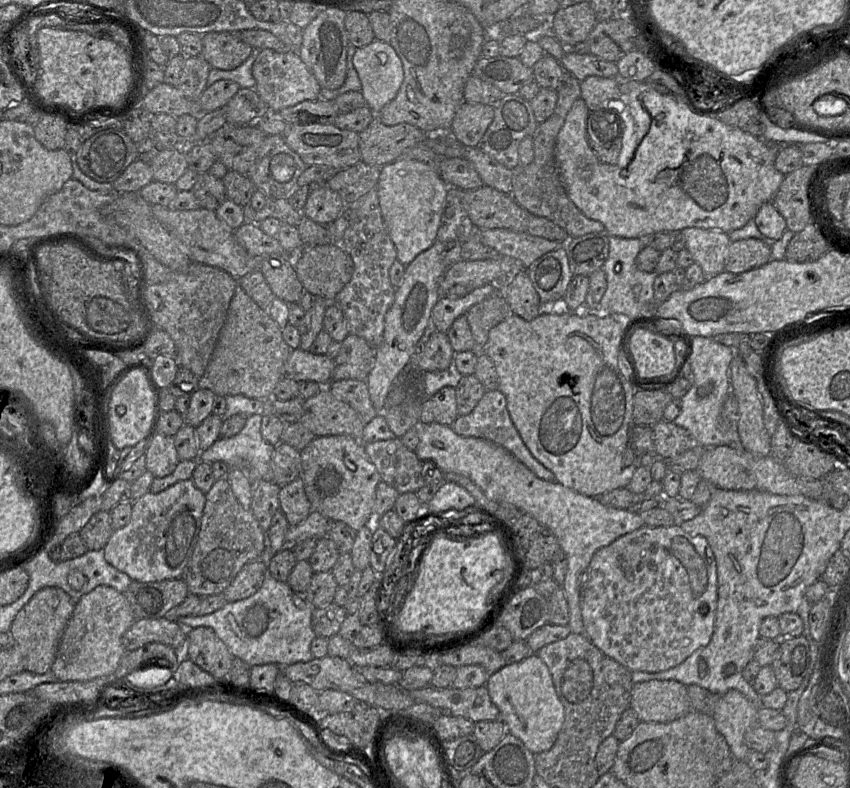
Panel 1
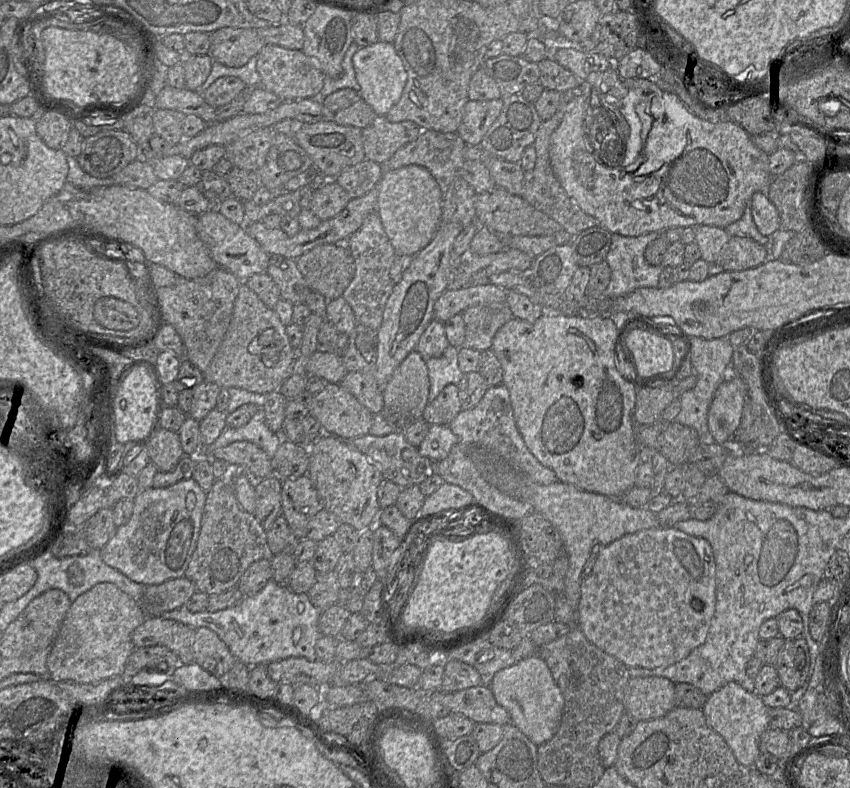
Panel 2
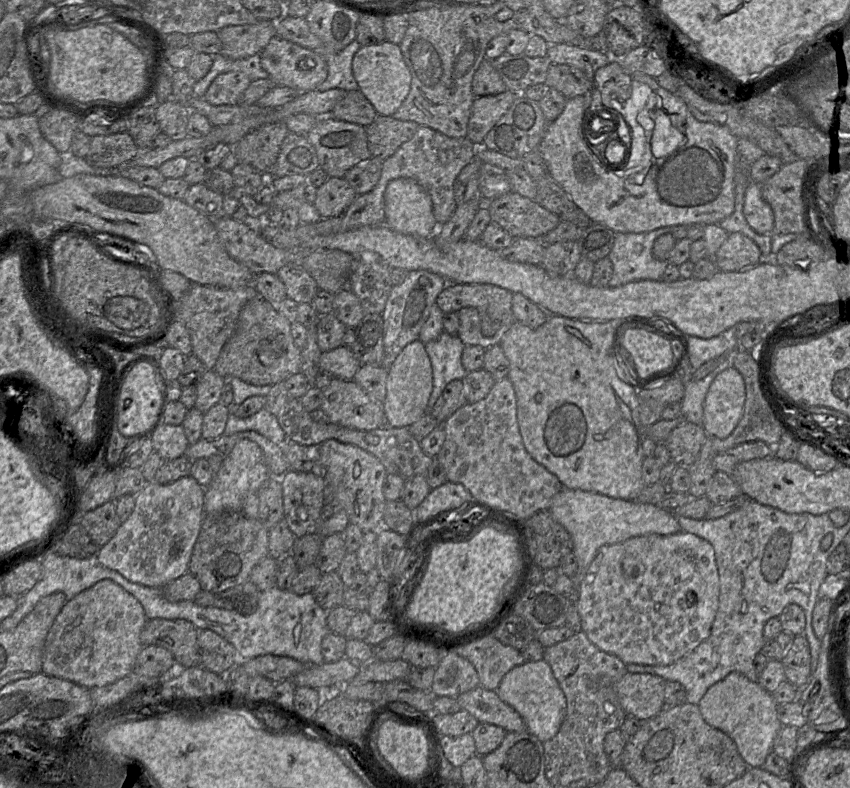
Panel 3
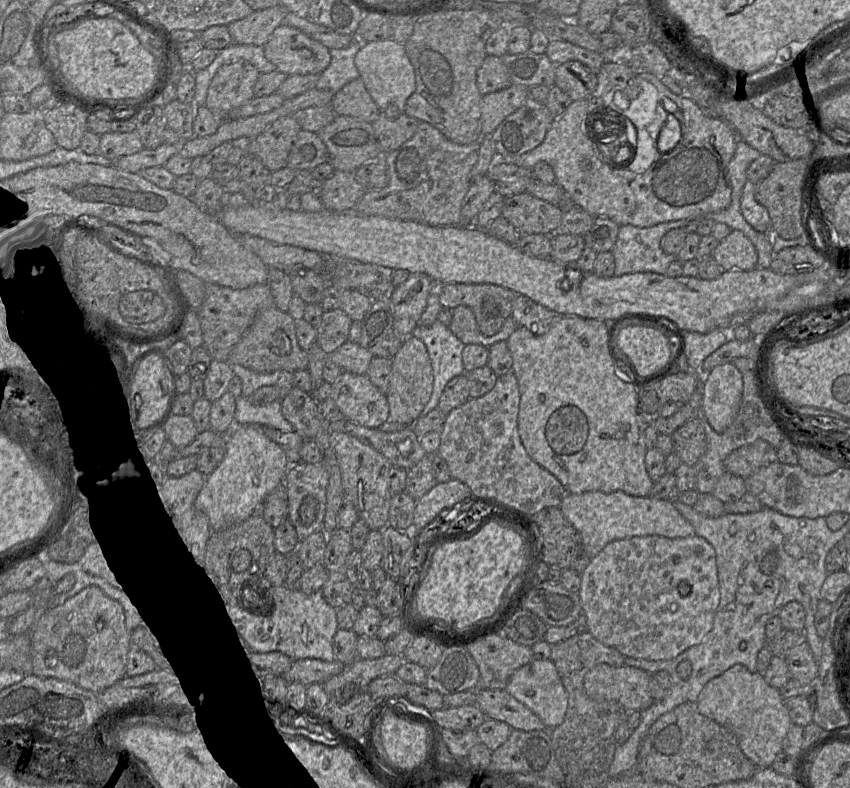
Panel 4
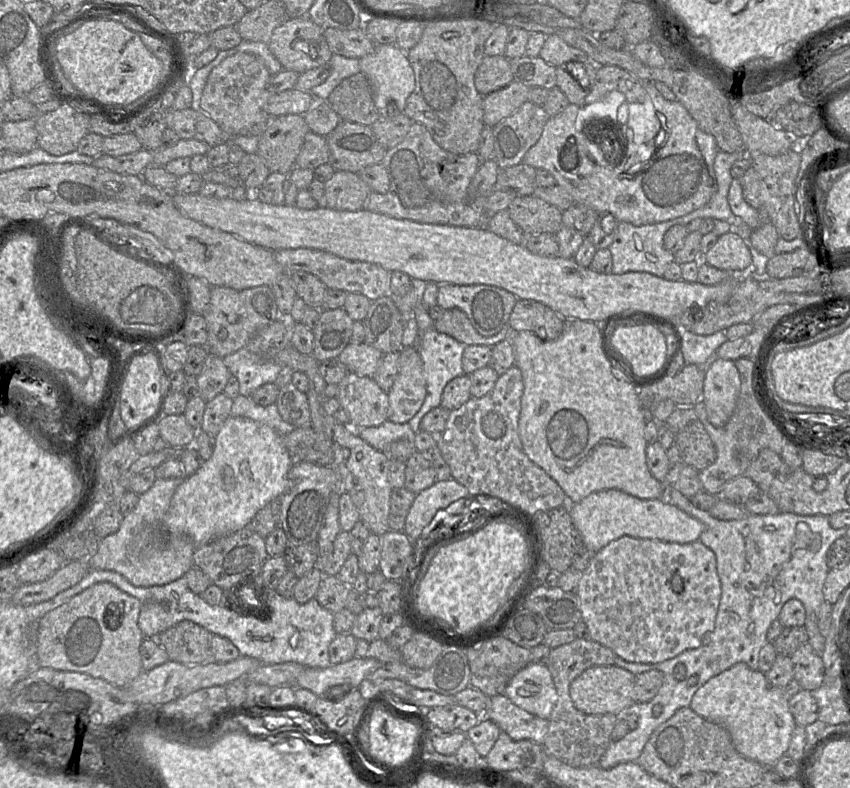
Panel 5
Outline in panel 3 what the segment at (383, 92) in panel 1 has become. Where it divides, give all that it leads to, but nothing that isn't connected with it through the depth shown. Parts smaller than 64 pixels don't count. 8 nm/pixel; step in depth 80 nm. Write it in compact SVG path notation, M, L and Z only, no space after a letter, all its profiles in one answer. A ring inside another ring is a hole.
M384 40L379 44L361 46L354 54L352 72L359 90L378 115L392 116L409 94L411 74L398 44Z

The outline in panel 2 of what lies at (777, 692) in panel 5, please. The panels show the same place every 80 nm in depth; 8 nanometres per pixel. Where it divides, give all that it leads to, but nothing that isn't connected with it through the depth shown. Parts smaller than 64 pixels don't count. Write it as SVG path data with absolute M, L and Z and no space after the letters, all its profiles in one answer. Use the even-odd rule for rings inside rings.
M729 682L708 696L702 711L708 725L726 741L741 768L749 769L760 754L759 738L769 728L769 709L762 696Z

